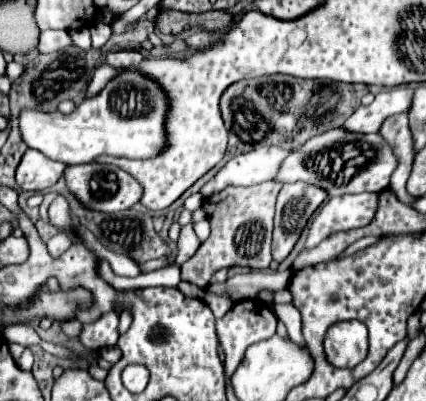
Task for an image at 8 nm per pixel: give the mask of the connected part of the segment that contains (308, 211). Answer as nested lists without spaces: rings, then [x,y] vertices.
[[[303,182],[285,184],[281,188],[277,196],[275,230],[273,230],[273,258],[277,262],[289,256],[307,220],[325,198],[327,198],[325,190]]]

